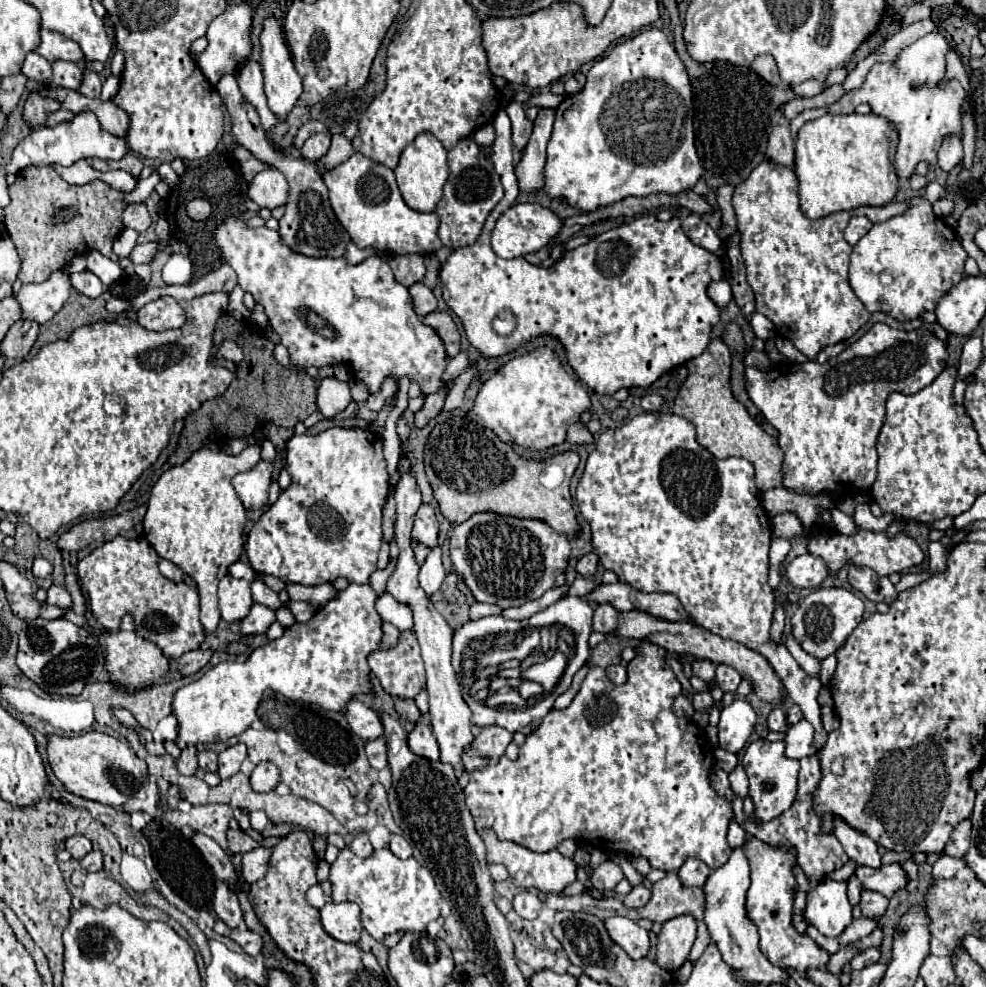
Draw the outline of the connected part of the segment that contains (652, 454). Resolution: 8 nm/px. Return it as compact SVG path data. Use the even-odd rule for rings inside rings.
M643 413L617 429L601 433L579 479L577 501L583 519L591 527L593 553L605 569L643 593L663 591L677 595L699 627L761 653L781 677L791 701L799 705L805 719L815 727L817 747L825 743L827 733L821 725L821 711L817 705L821 681L809 677L791 657L787 647L771 641L769 635L775 605L773 589L767 583L769 545L773 535L771 519L763 509L755 487L753 465L747 459L713 457L695 441L695 425L685 417ZM687 465L691 471L689 475L683 475L681 467Z

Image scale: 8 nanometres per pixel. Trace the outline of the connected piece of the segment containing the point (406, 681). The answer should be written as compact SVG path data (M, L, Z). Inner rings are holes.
M401 631L399 643L391 649L371 651L367 665L391 697L415 699L425 687L425 669L415 631Z

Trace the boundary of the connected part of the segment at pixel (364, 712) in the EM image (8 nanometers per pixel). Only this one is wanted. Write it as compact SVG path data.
M351 699L351 703L347 703L345 717L347 717L351 729L355 731L355 735L359 735L365 741L371 741L371 739L377 739L383 735L383 725L379 721L377 711L357 699Z

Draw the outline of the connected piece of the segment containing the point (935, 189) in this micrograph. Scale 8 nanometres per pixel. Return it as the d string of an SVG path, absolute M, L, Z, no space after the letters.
M933 181L933 183L929 183L929 185L927 185L927 189L925 189L925 197L927 197L931 203L939 201L941 197L945 197L945 187L943 187L943 185L939 185L937 181Z

